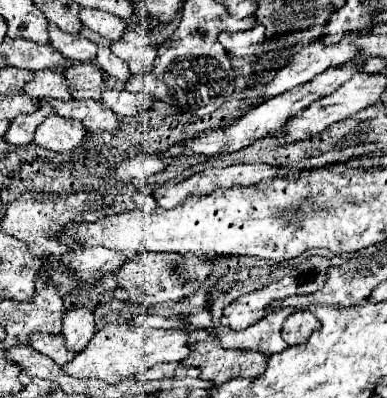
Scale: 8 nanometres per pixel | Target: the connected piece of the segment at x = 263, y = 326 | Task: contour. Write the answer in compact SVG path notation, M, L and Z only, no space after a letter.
M281 309L281 313L273 313L273 317L263 317L255 325L243 331L233 331L225 325L215 325L209 331L221 339L221 345L225 349L237 349L237 351L257 351L263 355L275 355L285 351L289 345L285 345L281 335L271 335L281 329L281 323L287 315L295 313L295 309Z

